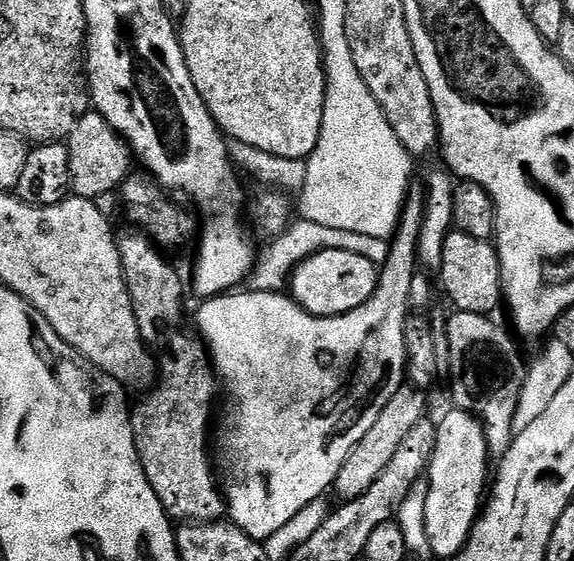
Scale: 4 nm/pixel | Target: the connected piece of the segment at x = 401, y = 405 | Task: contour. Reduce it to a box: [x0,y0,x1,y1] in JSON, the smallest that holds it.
[333,384,427,503]

